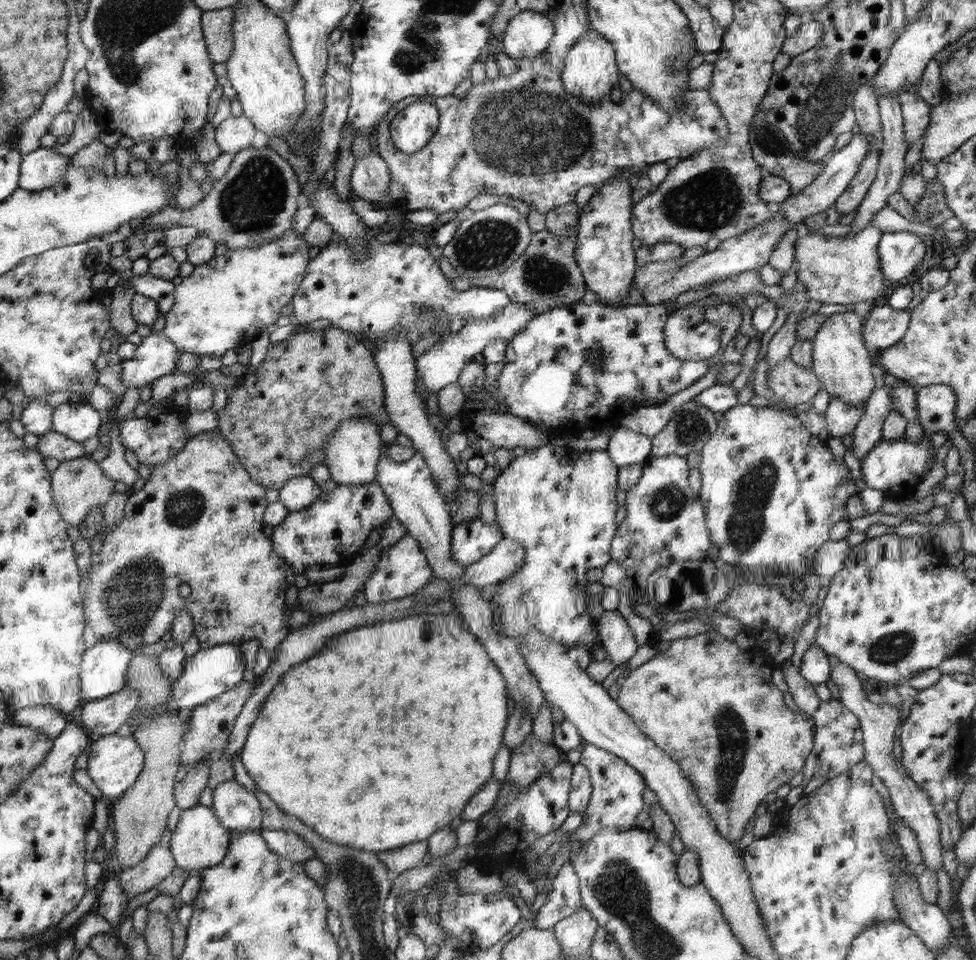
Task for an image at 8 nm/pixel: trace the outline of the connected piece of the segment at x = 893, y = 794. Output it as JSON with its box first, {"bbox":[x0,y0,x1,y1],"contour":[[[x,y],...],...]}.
{"bbox":[830,662,958,921],"contour":[[[842,662],[830,670],[830,680],[834,681],[839,686],[839,691],[842,704],[858,716],[860,726],[863,732],[863,745],[865,748],[864,761],[872,767],[873,774],[881,778],[884,784],[889,789],[890,800],[898,815],[907,825],[907,828],[911,828],[919,842],[920,852],[923,856],[923,864],[930,870],[935,872],[937,876],[937,901],[935,902],[943,911],[944,914],[951,921],[958,919],[958,915],[954,912],[954,906],[952,906],[952,890],[956,886],[953,884],[948,872],[942,867],[942,848],[939,824],[934,813],[934,806],[930,802],[926,791],[920,788],[910,775],[906,772],[904,765],[900,759],[896,759],[896,756],[892,752],[893,741],[897,734],[899,725],[901,724],[901,710],[885,703],[879,705],[871,703],[868,697],[864,695],[862,685],[863,679],[857,676],[854,669],[846,666]]]}

